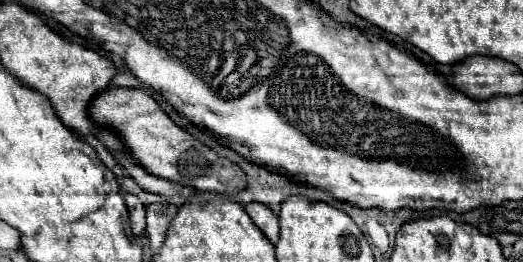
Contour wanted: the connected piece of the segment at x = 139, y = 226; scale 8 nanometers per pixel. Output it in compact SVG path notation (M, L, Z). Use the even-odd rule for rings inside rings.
M135 195L125 197L125 205L129 209L129 221L131 221L133 235L141 235L145 231L145 207L141 205L139 197L135 197Z

